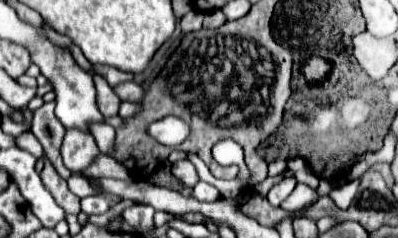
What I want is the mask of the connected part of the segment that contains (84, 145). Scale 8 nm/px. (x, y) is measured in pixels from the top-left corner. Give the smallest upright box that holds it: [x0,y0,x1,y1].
[62,130,102,172]

